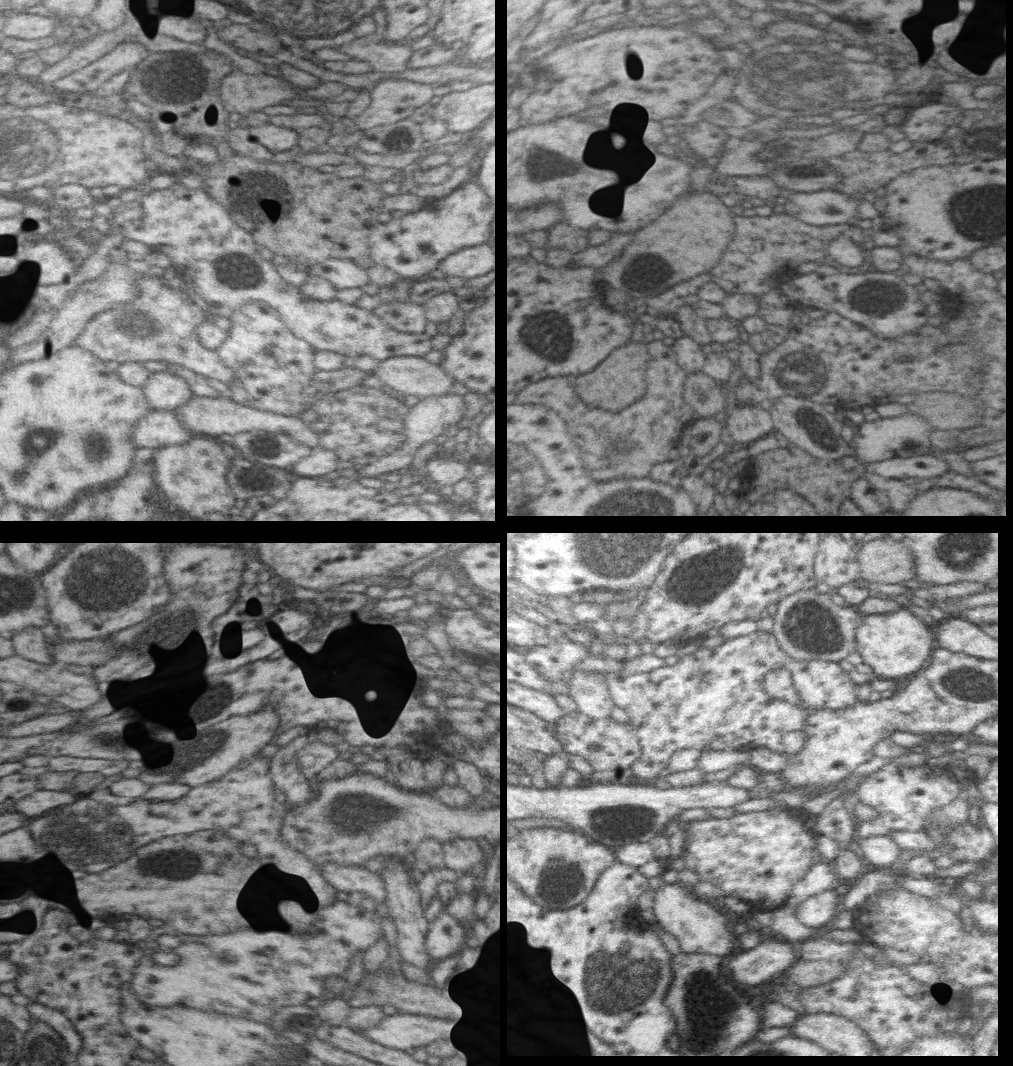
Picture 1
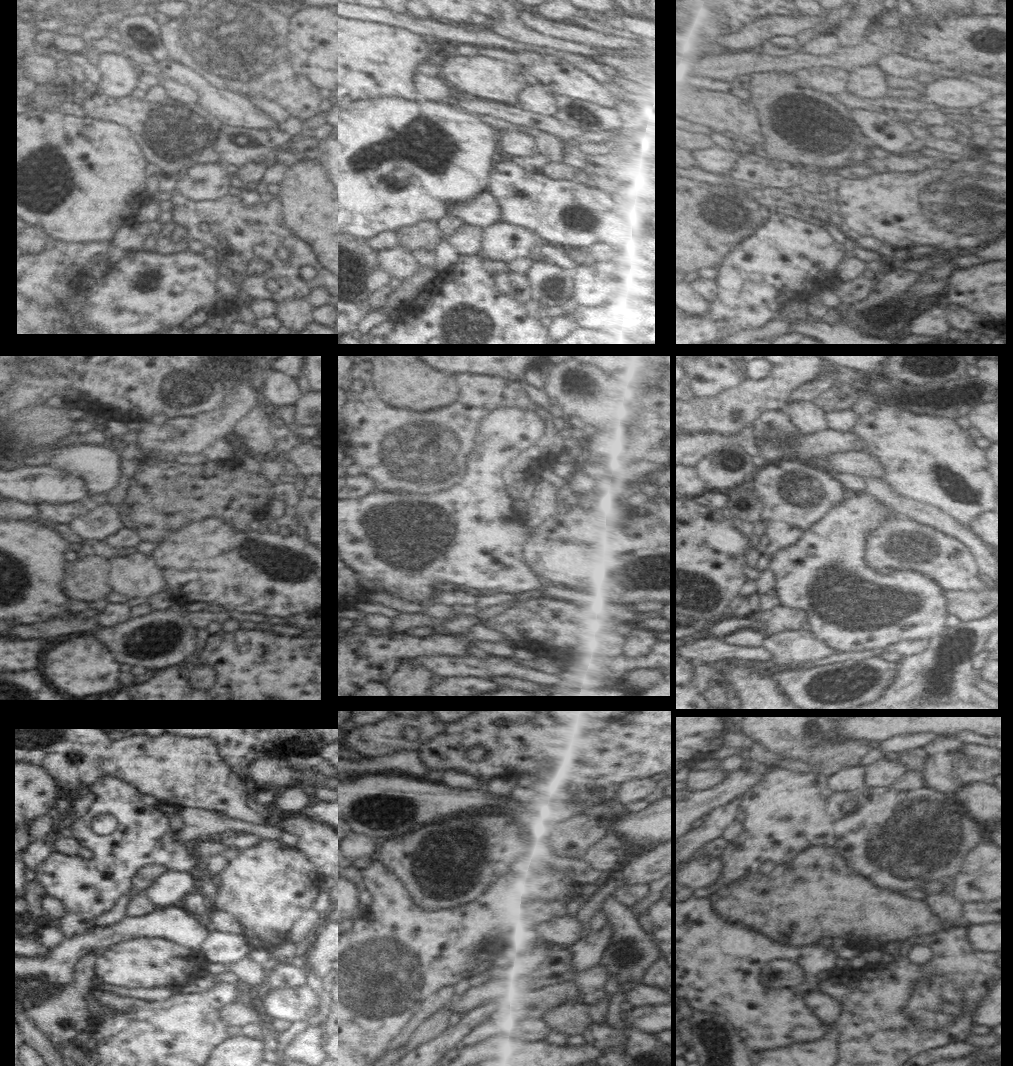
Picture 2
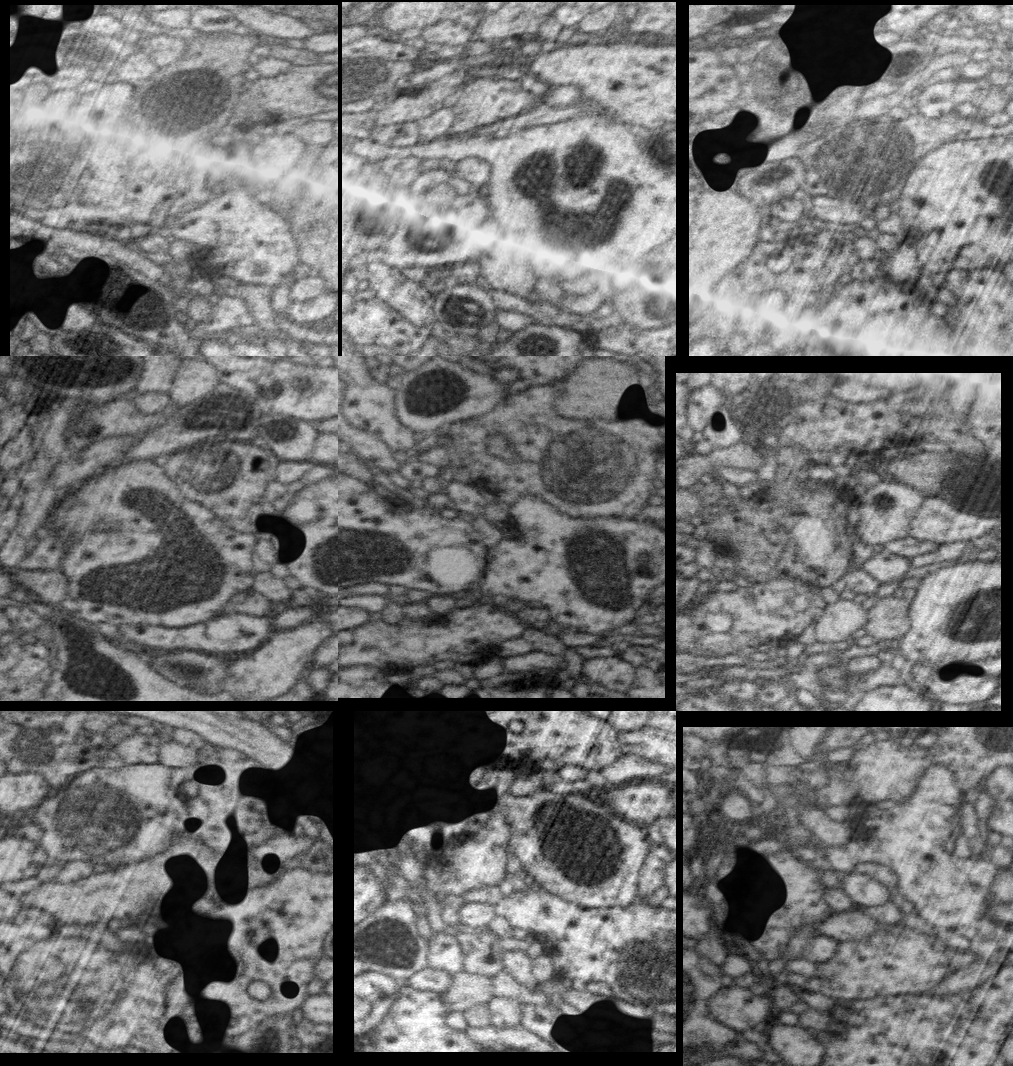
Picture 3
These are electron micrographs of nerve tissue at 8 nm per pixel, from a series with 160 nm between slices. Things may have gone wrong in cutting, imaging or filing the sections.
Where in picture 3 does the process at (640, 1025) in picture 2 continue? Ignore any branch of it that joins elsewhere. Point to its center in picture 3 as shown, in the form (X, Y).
(321, 1008)

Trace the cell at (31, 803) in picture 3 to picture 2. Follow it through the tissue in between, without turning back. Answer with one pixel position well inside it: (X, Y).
(981, 802)

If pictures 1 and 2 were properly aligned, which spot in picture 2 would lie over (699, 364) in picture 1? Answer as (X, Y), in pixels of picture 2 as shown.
(309, 385)

